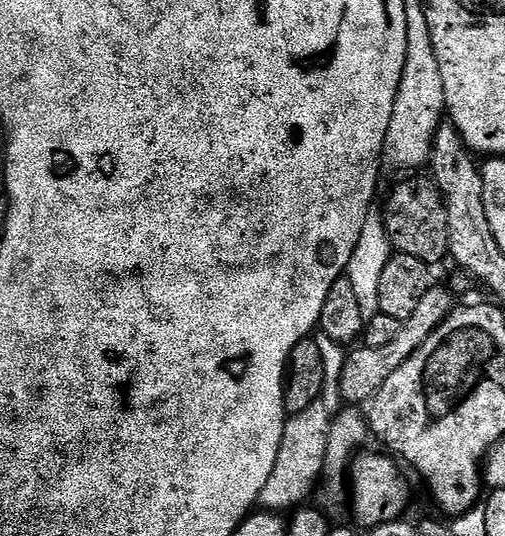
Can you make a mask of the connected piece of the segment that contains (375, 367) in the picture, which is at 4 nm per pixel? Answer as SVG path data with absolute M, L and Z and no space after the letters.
M432 286L428 290L425 298L421 298L421 302L418 303L416 312L403 321L401 334L397 334L393 342L376 348L355 346L344 355L343 369L339 379L339 399L344 405L366 406L370 404L377 390L381 390L381 386L385 386L385 381L397 371L397 366L404 364L423 345L425 338L429 338L429 334L433 334L433 330L437 330L437 326L445 322L445 318L456 307L457 301L446 287L443 288Z

